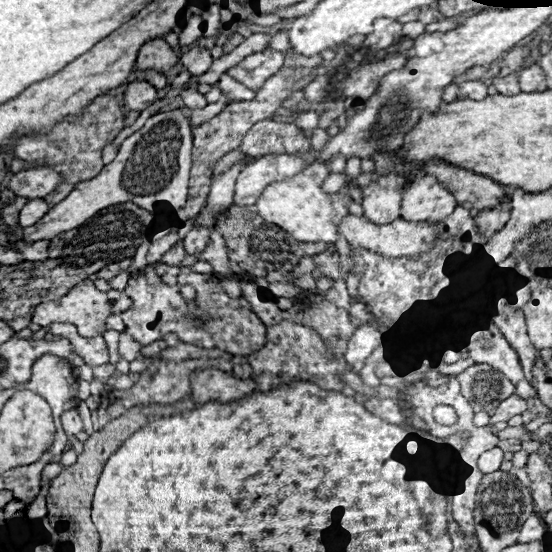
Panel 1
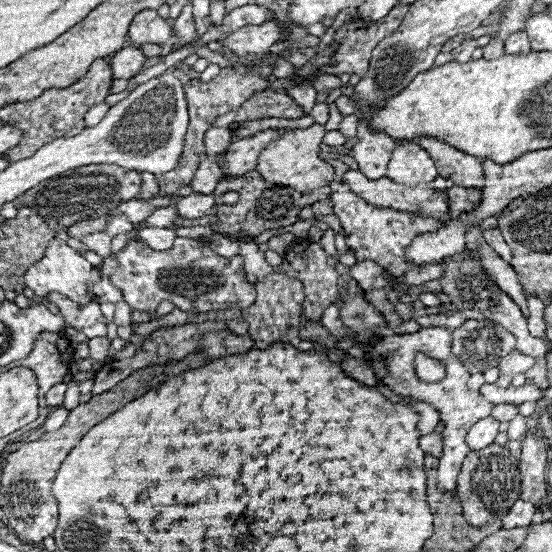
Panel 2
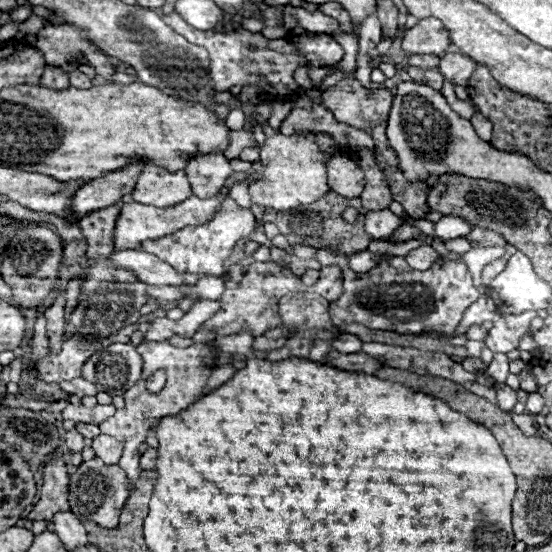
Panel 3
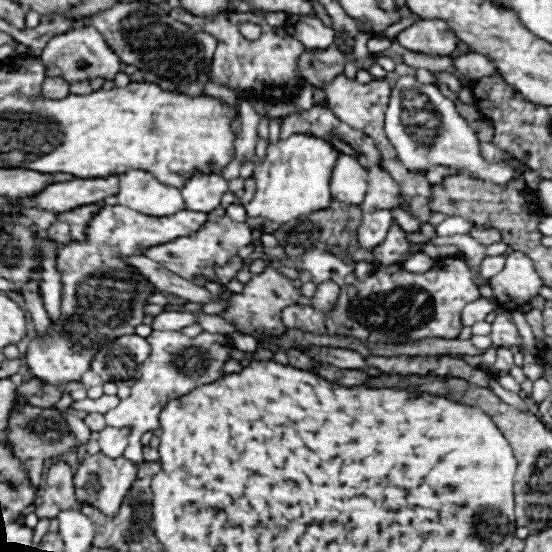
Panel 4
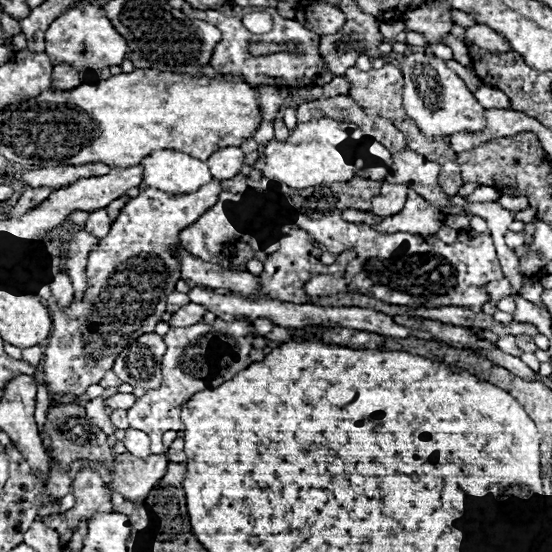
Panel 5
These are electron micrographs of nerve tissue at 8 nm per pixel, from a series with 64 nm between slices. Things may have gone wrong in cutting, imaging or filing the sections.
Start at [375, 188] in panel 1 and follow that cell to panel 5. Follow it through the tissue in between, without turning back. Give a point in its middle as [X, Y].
[224, 165]

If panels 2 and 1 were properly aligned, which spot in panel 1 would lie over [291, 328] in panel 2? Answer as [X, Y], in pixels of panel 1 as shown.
[309, 371]

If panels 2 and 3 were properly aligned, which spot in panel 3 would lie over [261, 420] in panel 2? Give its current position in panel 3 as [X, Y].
[320, 429]

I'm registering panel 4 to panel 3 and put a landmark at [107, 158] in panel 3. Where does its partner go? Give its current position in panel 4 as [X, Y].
[94, 159]

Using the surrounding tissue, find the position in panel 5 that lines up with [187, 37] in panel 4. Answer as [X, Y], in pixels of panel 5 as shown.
[188, 29]

